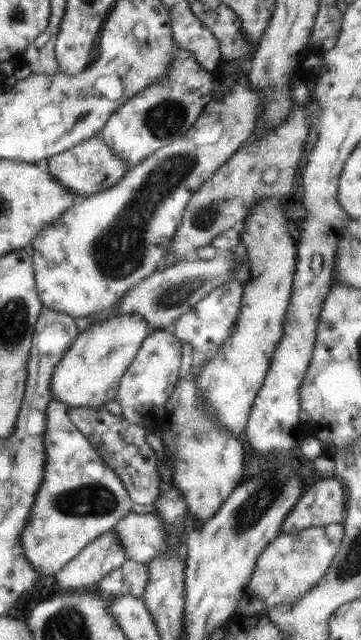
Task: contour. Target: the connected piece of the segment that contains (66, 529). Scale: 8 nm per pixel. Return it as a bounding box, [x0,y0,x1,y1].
[21,399,134,578]

